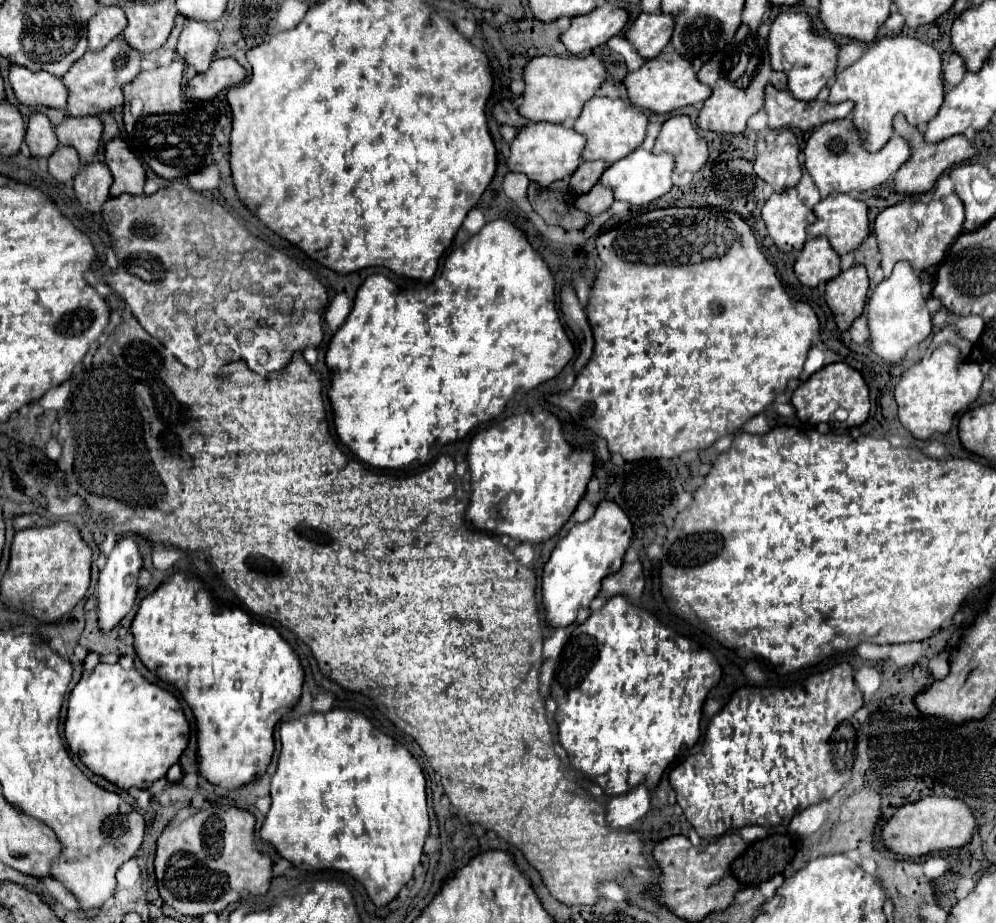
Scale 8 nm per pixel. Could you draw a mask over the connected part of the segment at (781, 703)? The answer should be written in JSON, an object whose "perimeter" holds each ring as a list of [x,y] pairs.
{"perimeter":[[[841,662],[819,676],[811,676],[795,690],[737,690],[725,708],[709,722],[701,752],[689,756],[669,772],[669,782],[677,792],[677,804],[683,808],[683,814],[697,834],[705,840],[719,838],[749,824],[787,826],[797,812],[821,802],[823,798],[831,798],[851,778],[857,740],[853,716],[861,706],[863,694],[855,686],[853,668],[847,662]]]}

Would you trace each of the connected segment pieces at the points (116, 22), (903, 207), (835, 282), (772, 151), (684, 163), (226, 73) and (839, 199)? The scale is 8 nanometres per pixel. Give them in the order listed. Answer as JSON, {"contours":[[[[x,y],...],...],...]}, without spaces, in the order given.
{"contours":[[[[101,6],[87,24],[87,40],[91,50],[101,50],[109,40],[121,36],[127,26],[125,12],[119,6]]],[[[957,194],[931,202],[903,200],[895,206],[885,208],[875,218],[875,234],[879,240],[879,252],[883,256],[881,268],[885,272],[885,278],[891,274],[893,266],[899,260],[907,260],[915,272],[921,272],[929,266],[937,266],[939,262],[943,262],[947,250],[963,232],[963,220],[965,220],[965,210]]],[[[861,264],[851,266],[849,270],[841,272],[839,276],[827,282],[825,300],[841,332],[845,332],[851,326],[851,322],[857,316],[861,316],[867,300],[867,290],[869,290],[867,270]]],[[[781,130],[775,136],[775,140],[769,142],[767,148],[761,154],[757,154],[757,158],[755,158],[755,174],[759,178],[763,178],[767,184],[771,184],[775,192],[785,190],[785,188],[793,188],[793,186],[797,186],[797,182],[801,178],[801,164],[799,164],[797,156],[799,156],[799,140],[797,140],[797,136],[791,130]]],[[[679,114],[669,118],[653,146],[653,152],[669,152],[675,156],[675,170],[697,172],[705,160],[709,158],[709,144],[691,124],[687,114]]],[[[215,58],[211,68],[189,80],[185,94],[197,100],[215,98],[221,90],[241,84],[247,78],[247,70],[235,58]]],[[[849,194],[827,196],[813,208],[817,222],[807,226],[811,236],[827,236],[839,254],[857,250],[869,236],[867,204]]]]}

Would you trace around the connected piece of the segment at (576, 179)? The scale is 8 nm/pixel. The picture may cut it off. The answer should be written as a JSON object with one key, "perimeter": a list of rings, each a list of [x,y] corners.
{"perimeter":[[[603,160],[581,162],[579,168],[577,168],[577,172],[573,172],[571,182],[569,182],[571,188],[573,188],[573,192],[577,192],[577,194],[589,192],[599,182],[599,178],[601,178],[601,174],[603,174],[605,168],[607,168],[607,162],[603,162]]]}

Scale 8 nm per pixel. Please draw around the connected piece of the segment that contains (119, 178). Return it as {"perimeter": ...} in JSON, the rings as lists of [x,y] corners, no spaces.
{"perimeter":[[[111,138],[109,142],[105,142],[105,164],[113,174],[111,196],[119,196],[123,192],[143,192],[145,168],[121,138]]]}

